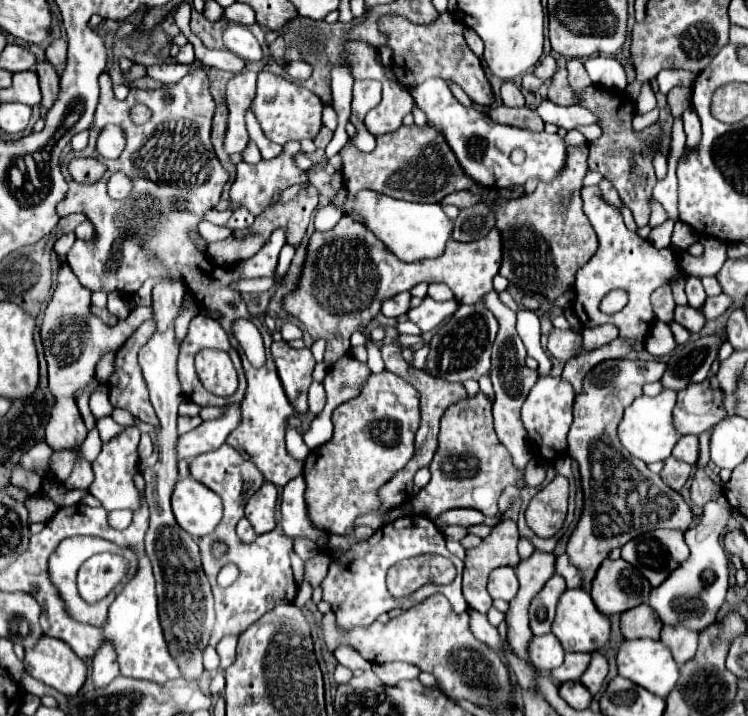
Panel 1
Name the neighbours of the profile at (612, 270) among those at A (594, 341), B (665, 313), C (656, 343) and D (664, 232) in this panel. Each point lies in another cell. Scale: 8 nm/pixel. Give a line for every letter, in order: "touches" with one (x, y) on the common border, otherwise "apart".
A: touches (605, 324)
B: touches (651, 302)
C: touches (648, 334)
D: touches (656, 246)

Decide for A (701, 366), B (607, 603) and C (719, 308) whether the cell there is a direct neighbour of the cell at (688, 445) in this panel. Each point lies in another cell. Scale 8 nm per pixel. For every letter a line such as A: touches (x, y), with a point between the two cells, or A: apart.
A: apart
B: apart
C: apart

